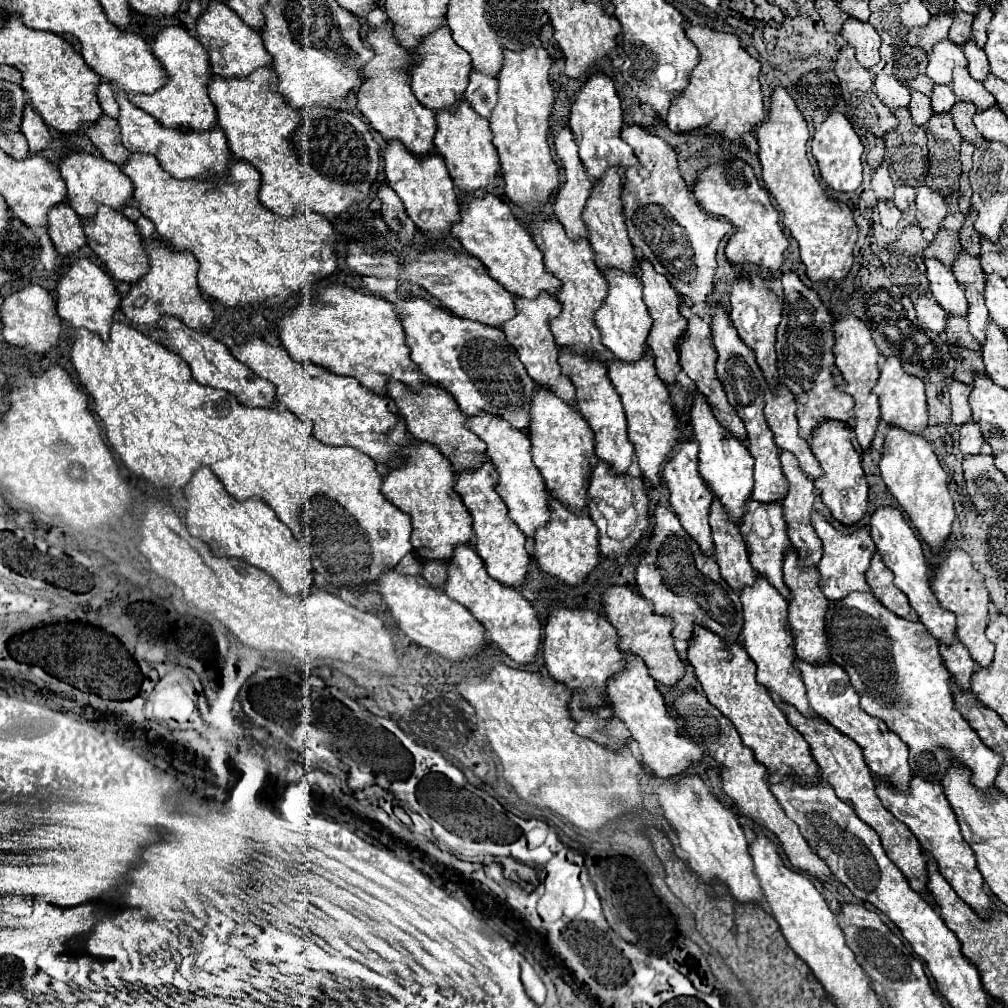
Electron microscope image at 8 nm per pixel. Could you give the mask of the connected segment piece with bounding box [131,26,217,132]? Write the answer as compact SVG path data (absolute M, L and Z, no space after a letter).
M169 26L161 34L157 34L151 42L155 58L163 64L169 74L169 82L157 90L155 94L135 94L131 102L155 116L155 120L163 128L179 128L179 130L211 130L217 126L217 110L207 94L207 84L211 78L209 54L185 28Z

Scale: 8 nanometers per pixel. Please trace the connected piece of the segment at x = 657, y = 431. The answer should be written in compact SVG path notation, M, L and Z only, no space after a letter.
M649 352L635 364L625 364L621 360L613 360L609 364L609 378L623 402L625 414L627 414L629 440L635 446L641 476L645 480L649 480L651 488L659 488L661 486L661 466L667 462L667 456L673 450L673 446L681 440L681 430L677 426L677 416L673 410L671 394L667 390L667 386L663 384L663 380L657 376L653 356Z

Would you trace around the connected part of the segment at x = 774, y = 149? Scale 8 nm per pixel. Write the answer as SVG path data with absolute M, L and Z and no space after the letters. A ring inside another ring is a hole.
M777 88L771 98L769 118L757 126L759 162L763 166L763 180L765 180L767 190L773 194L779 208L783 210L783 224L787 226L791 236L799 242L799 254L801 254L801 262L807 268L807 276L813 282L821 282L821 280L841 282L841 280L845 280L845 276L849 274L849 270L853 266L853 246L857 242L857 224L853 220L851 208L829 198L827 192L823 190L823 186L819 184L819 180L815 178L813 166L809 164L809 160L805 156L807 154L807 140L809 140L807 122L803 120L801 112L797 110L793 98L785 92L785 88Z

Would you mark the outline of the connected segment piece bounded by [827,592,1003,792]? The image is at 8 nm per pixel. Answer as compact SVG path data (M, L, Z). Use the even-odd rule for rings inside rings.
M853 592L837 604L831 604L827 612L827 638L829 650L835 664L839 664L847 674L861 698L861 708L871 716L883 720L889 730L893 730L909 748L909 766L913 776L941 784L951 762L959 762L969 768L971 784L981 792L995 788L995 778L1003 764L1003 758L989 750L963 714L955 708L955 698L951 690L951 674L941 658L937 640L927 632L921 622L907 622L893 616L871 592Z

